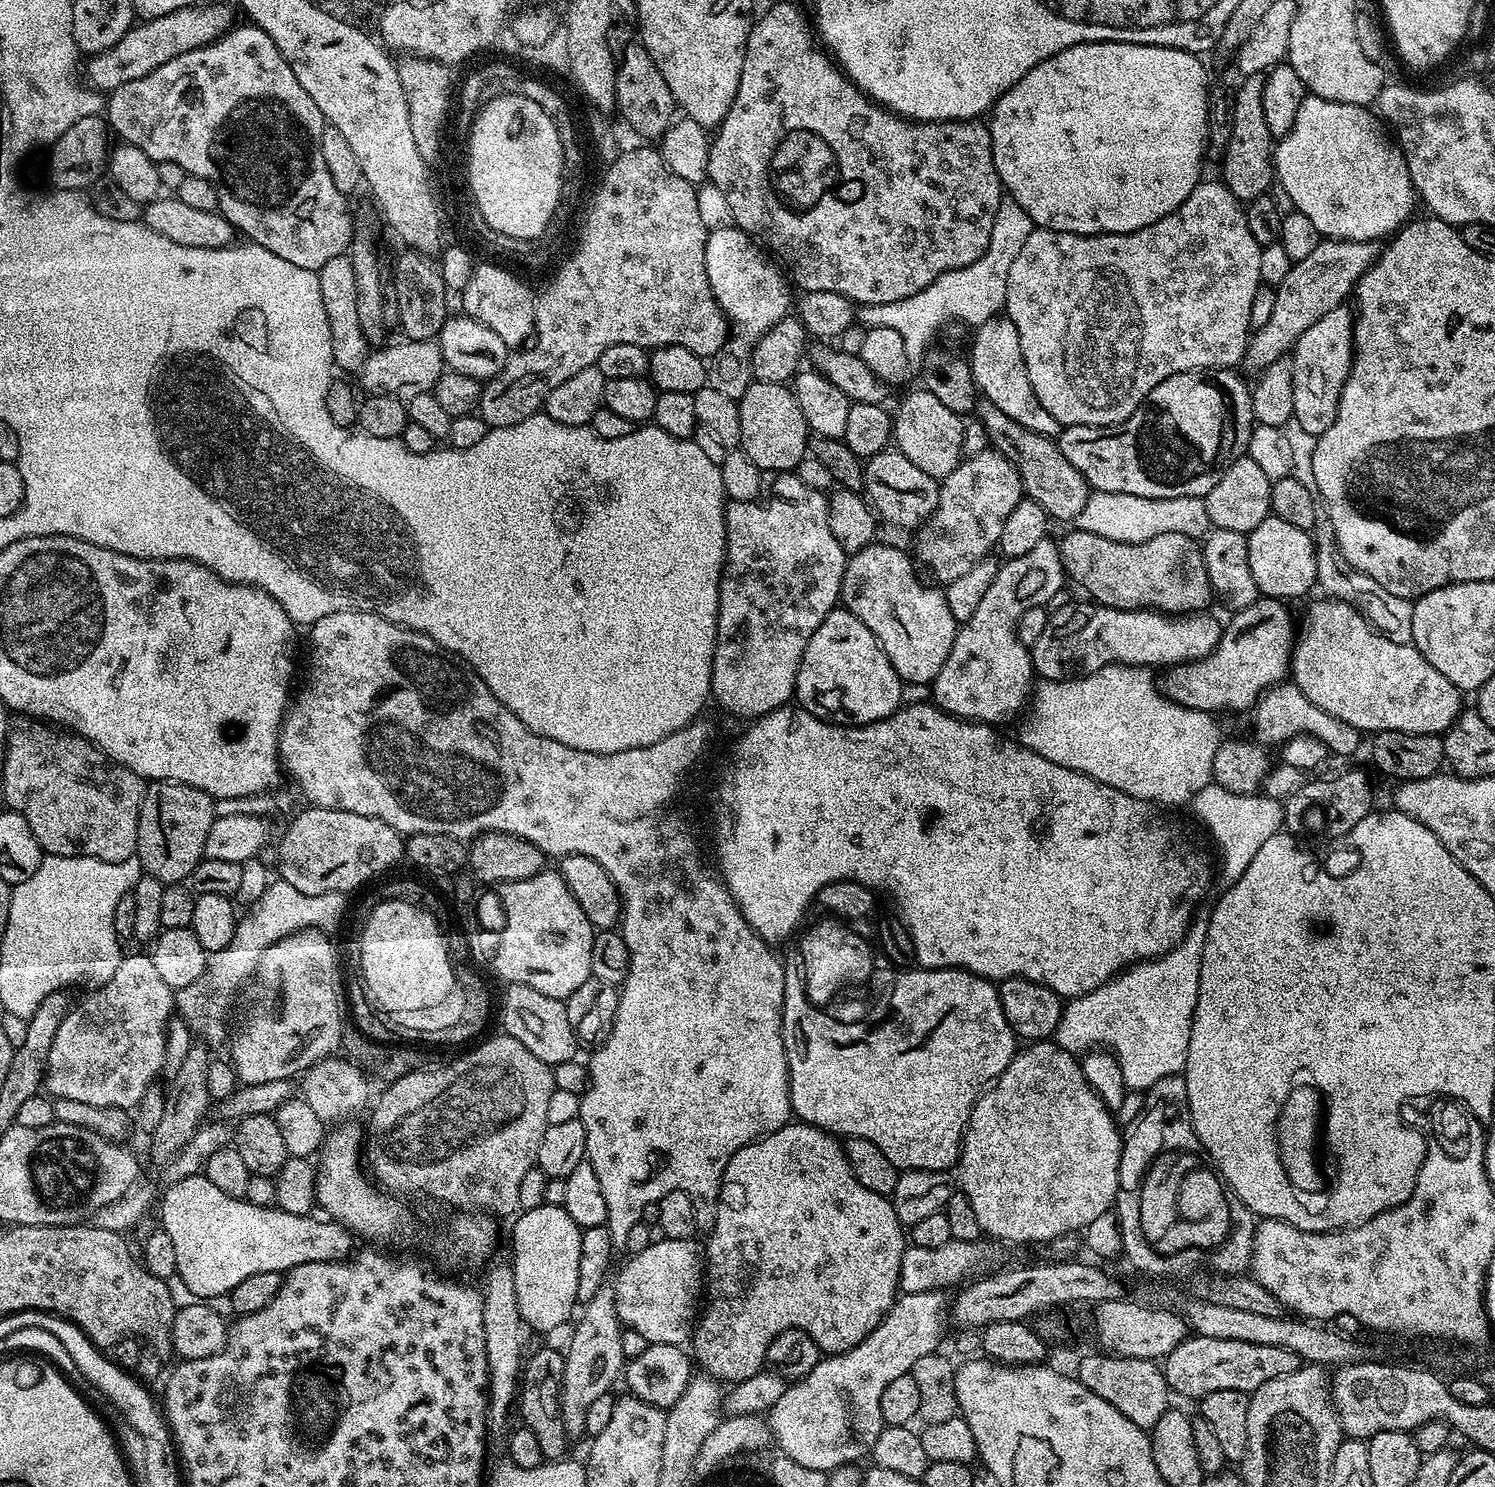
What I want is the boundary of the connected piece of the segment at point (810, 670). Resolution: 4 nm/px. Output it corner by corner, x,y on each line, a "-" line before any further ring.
837,606
832,609
830,614
826,614
822,626
818,626
818,630
814,630
810,642
806,642
806,654
802,654
802,662
798,666
795,699
798,701
799,707
804,708
810,714
814,714
819,720
828,720
832,724
869,724
875,720
885,720
890,714
894,714
897,708
901,707
901,687
901,678
894,670
894,666
890,666
890,658
886,658
884,647
880,645
878,638
874,638
874,634
870,634
870,630
866,630
866,625
858,622
858,618
854,618
854,614
850,614
847,608

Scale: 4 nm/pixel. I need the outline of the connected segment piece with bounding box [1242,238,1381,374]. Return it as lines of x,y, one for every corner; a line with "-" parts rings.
1324,238
1318,246
1314,246
1309,256
1295,261
1290,274
1275,285
1274,311
1270,313
1266,326
1251,333
1248,349
1244,351
1243,371
1259,374
1274,362
1285,359
1296,347
1296,340
1303,332
1310,330
1318,318
1330,314
1330,310
1341,307
1347,301
1344,300
1347,296
1349,299
1353,295
1356,283
1380,255
1380,250
1381,245
1370,240
1354,242

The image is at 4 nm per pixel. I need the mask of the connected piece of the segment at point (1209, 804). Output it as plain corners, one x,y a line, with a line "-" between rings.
1218,783
1207,784
1194,794
1190,801
1190,809
1208,827
1208,832
1220,843
1220,868
1218,864
1218,884
1221,889
1229,888
1242,874
1246,874
1246,866
1250,866
1258,849
1274,838
1284,828
1284,805
1273,796
1265,796
1251,792
1250,794
1234,794
1234,790
1226,790
1226,786

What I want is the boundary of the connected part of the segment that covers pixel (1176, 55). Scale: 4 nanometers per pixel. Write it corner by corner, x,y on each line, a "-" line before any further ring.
1103,40
1097,44
1075,44
1058,54
1054,54
1050,58
1046,58
1042,62
1038,62
1038,66
1034,66
1030,70
1030,74
1026,74
1026,78
1022,78
1010,90
1003,92
990,109
992,120
990,119
990,123
988,124
988,132
992,136
994,166
998,170
998,178
1000,179
1003,191
1014,202
1018,202
1018,206
1022,206
1022,210
1026,210
1026,214
1030,214
1035,227
1049,228
1055,232
1069,232
1070,234
1078,234
1079,236
1102,236
1105,234
1137,232
1154,222
1158,222
1162,218
1166,218
1166,214
1178,210
1178,206
1182,206
1182,202
1186,202
1186,198
1190,198
1190,194
1202,180
1200,167
1204,164
1204,152
1206,156
1206,145
1208,142
1208,93
1210,91
1210,83
1208,84
1208,76
1204,73
1204,64
1200,60
1203,59
1197,53
1184,52
1181,48
1163,48
1157,44
1123,44
1122,42

